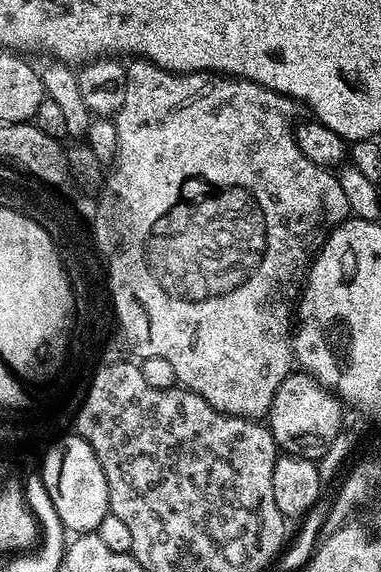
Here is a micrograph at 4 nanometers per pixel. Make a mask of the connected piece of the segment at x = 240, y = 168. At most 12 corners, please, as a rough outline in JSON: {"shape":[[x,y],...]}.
{"shape":[[127,64],[91,236],[180,387],[268,417],[351,213],[281,93]]}

